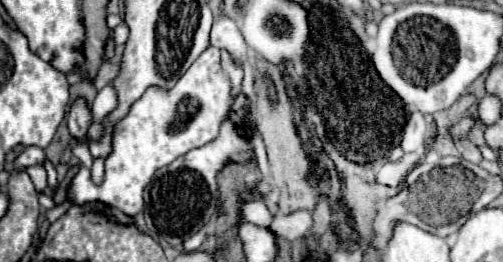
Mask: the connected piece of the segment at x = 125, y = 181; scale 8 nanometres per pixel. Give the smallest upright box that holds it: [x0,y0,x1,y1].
[46,48,231,223]

